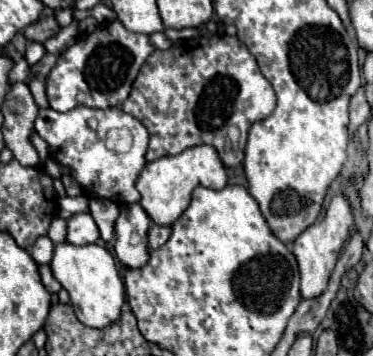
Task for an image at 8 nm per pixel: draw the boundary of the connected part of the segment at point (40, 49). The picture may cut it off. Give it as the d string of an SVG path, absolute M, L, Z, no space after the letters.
M31 42L31 44L27 46L25 60L29 62L29 66L35 66L43 56L45 56L45 46L43 46L41 42Z

